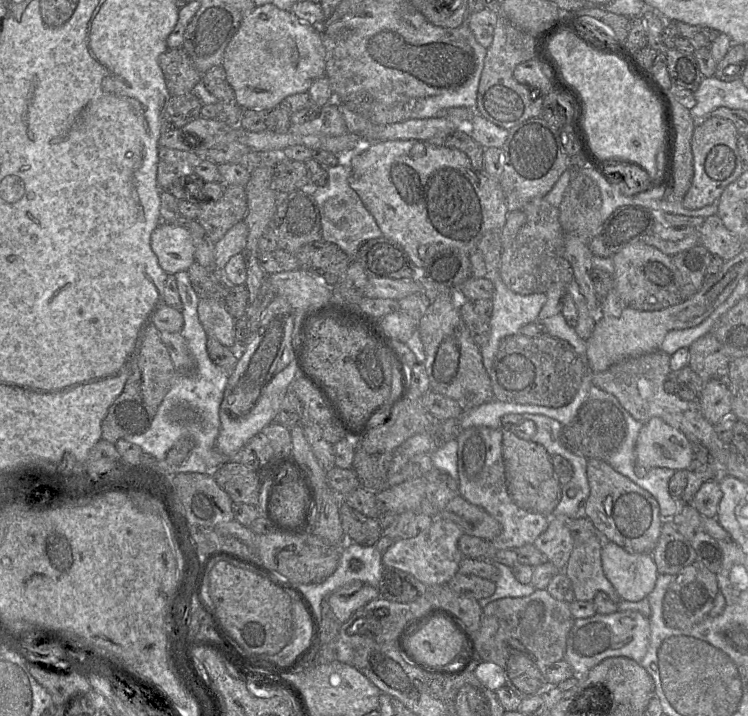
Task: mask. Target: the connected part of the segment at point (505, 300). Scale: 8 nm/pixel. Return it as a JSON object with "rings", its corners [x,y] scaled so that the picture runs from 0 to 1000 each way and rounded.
{"rings":[[[668,383],[648,387],[660,398],[659,436],[654,448],[655,471],[643,486],[646,510],[655,525],[670,476],[678,469],[693,466],[695,459],[718,450],[719,440],[731,420],[730,409],[695,412],[683,406],[671,392]]]}

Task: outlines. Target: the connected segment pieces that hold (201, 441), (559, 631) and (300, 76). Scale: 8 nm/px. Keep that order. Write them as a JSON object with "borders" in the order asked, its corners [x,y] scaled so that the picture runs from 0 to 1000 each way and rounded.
{"borders":[[[[241,378],[233,385],[245,426],[242,439],[246,450],[241,466],[246,471],[261,504],[261,517],[251,524],[235,522],[199,598],[189,608],[172,608],[167,612],[183,620],[190,631],[202,634],[214,644],[222,640],[223,631],[239,615],[257,613],[258,620],[249,641],[231,654],[233,662],[285,662],[311,640],[297,634],[287,624],[294,602],[293,574],[306,525],[282,503],[278,494],[277,466],[265,440],[266,415],[254,394],[251,381]]],[[[717,823],[707,832],[668,835],[644,849],[642,876],[632,884],[635,902],[644,923],[659,925],[671,934],[675,957],[697,978],[723,972],[742,958],[731,950],[731,934],[754,920],[758,890],[767,869],[761,842],[742,837],[730,823]]],[[[365,6],[342,8],[334,15],[305,60],[295,88],[314,128],[316,145],[325,154],[365,154],[382,135],[412,128],[417,116],[436,103],[436,70],[428,38],[408,32],[389,15],[376,14]]]]}

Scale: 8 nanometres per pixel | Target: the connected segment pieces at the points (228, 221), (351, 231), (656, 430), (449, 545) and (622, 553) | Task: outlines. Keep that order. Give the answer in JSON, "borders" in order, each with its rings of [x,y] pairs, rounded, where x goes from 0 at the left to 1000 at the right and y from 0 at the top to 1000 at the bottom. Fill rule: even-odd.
{"borders":[[[[299,258],[297,275],[290,281],[266,284],[265,309],[287,341],[317,311],[324,310],[330,293],[328,261]]],[[[457,223],[453,229],[439,235],[437,257],[418,263],[418,275],[429,303],[430,334],[448,341],[465,358],[473,360],[487,338],[509,332],[512,327],[480,272],[469,263],[468,246],[469,235],[464,225]]],[[[873,582],[858,594],[849,622],[854,666],[872,654],[918,656],[926,640],[924,617],[910,602],[884,584]]],[[[580,723],[574,737],[553,750],[535,750],[511,774],[513,791],[524,792],[552,803],[572,820],[598,816],[612,799],[620,775],[612,764],[618,739],[606,728]]],[[[818,756],[803,771],[809,804],[832,838],[853,841],[874,823],[881,803],[872,774],[844,774]]]]}

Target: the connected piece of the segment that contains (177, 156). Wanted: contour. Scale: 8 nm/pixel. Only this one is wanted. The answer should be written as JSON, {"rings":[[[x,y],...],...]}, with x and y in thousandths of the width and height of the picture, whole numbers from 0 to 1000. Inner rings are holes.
{"rings":[[[213,205],[209,251],[214,267],[223,267],[237,251],[259,244],[269,225],[257,212]]]}

